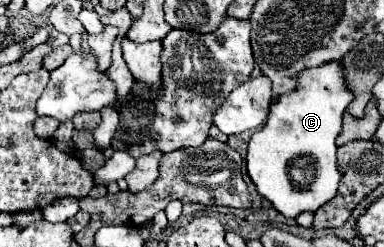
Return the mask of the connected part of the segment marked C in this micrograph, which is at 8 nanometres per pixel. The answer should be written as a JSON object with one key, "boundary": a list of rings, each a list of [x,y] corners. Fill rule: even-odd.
{"boundary":[[[341,62],[305,68],[295,76],[295,82],[297,84],[291,92],[281,94],[269,104],[267,122],[251,136],[247,152],[247,174],[257,186],[257,192],[287,218],[295,218],[305,210],[315,212],[337,194],[341,172],[337,164],[335,138],[341,132],[343,112],[353,100]],[[299,156],[311,156],[315,160],[317,172],[307,188],[297,186],[289,178],[289,166]]]}

